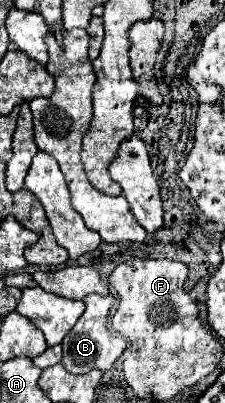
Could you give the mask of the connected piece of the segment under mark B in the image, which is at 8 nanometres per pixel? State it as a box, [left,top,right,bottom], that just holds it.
[61,294,127,374]

